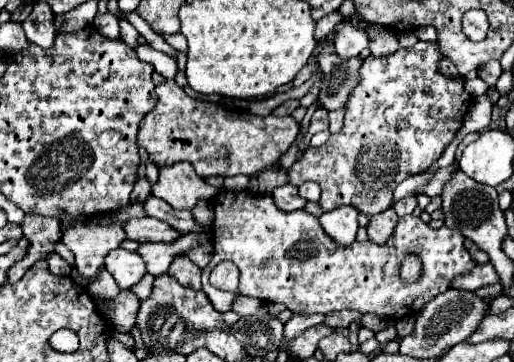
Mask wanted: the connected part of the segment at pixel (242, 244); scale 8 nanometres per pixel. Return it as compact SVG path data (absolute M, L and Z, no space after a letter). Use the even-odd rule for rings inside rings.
M220 189L220 195L214 199L214 215L214 257L202 269L202 291L220 313L232 311L234 293L212 287L208 275L224 259L240 269L238 295L256 297L266 303L284 303L286 309L300 315L354 309L386 319L402 319L418 313L424 303L450 289L454 277L476 265L464 247L464 235L460 231L446 225L430 229L428 223L414 215L400 219L386 245L356 241L350 247L332 241L314 215L304 209L284 213L272 203L270 195L262 193ZM408 255L416 255L422 263L422 275L416 283L400 279L400 265Z

